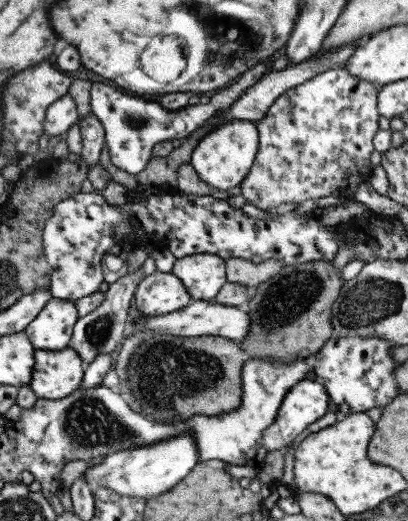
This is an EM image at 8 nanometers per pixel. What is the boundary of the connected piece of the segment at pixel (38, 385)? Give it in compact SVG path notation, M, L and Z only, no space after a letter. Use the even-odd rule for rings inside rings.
M77 349L36 350L35 366L28 385L38 398L59 400L82 386L84 362Z

